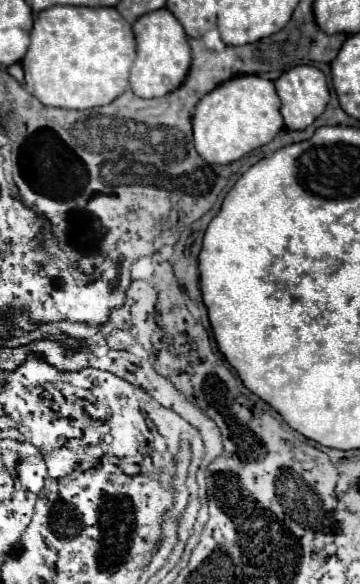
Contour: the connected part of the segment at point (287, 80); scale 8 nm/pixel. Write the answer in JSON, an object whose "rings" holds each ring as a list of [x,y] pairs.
{"rings":[[[294,66],[276,82],[276,92],[282,100],[284,124],[290,130],[304,130],[326,108],[330,100],[326,76],[314,66]]]}

